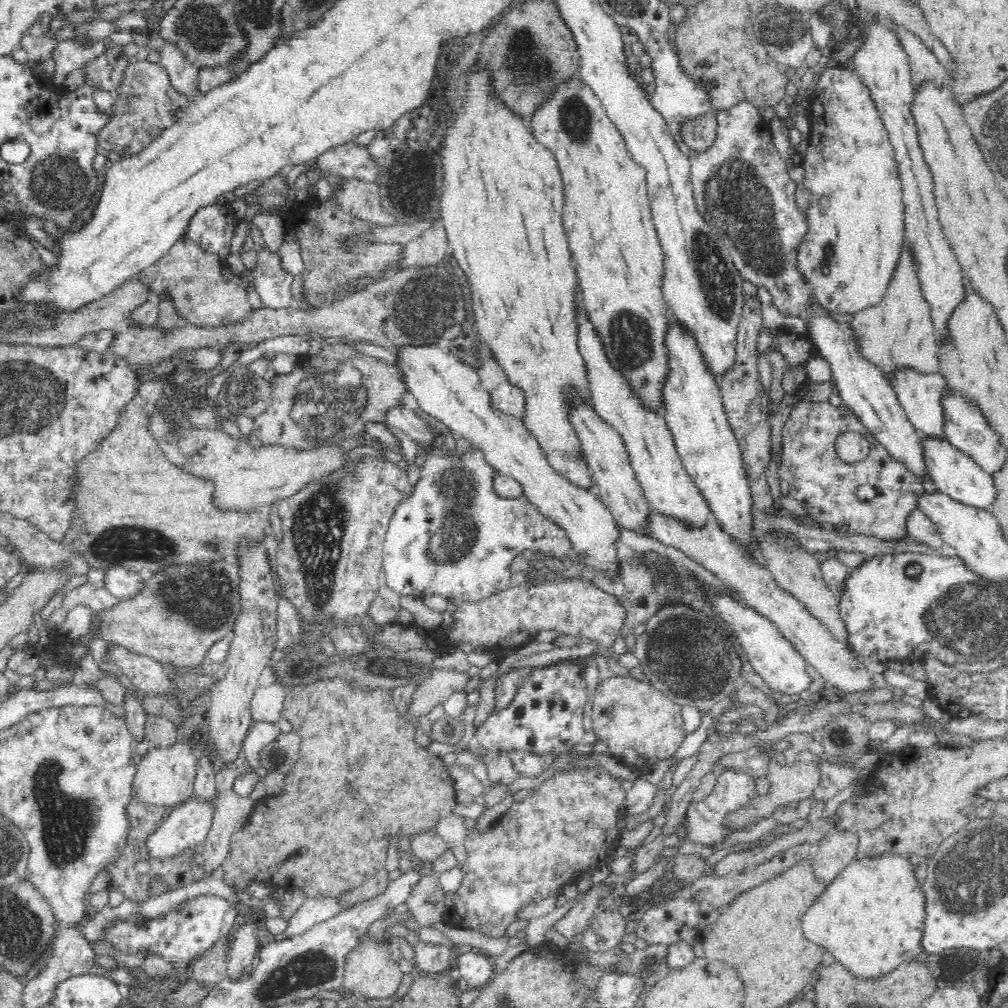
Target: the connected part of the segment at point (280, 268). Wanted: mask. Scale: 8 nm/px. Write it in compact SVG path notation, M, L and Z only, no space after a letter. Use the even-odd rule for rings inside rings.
M264 243L257 252L256 264L252 266L252 277L263 306L284 308L294 305L290 292L296 276L284 268L284 256L279 249Z

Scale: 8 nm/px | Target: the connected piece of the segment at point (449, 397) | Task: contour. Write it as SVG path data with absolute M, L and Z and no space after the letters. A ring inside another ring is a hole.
M400 343L394 346L395 367L400 372L404 390L414 396L418 411L444 423L457 437L462 436L472 445L480 446L487 461L498 469L500 475L518 479L524 487L525 498L568 529L568 535L575 543L575 553L585 552L590 564L611 575L616 568L619 527L612 511L596 491L568 480L564 473L554 469L546 451L524 420L498 409L492 403L489 388L482 384L477 369L460 362L445 343Z

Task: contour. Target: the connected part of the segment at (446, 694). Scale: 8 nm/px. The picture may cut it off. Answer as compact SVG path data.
M438 668L428 676L418 678L419 686L412 694L409 712L416 720L426 719L437 704L443 704L452 694L464 692L464 680L471 680L468 672L457 672L452 668Z

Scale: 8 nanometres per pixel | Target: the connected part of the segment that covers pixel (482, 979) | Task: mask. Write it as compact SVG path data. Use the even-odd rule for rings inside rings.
M462 951L458 953L455 960L460 976L468 982L470 987L484 985L493 974L493 960L483 951Z

